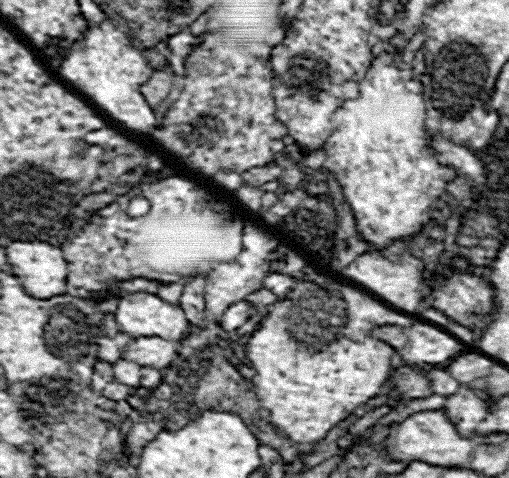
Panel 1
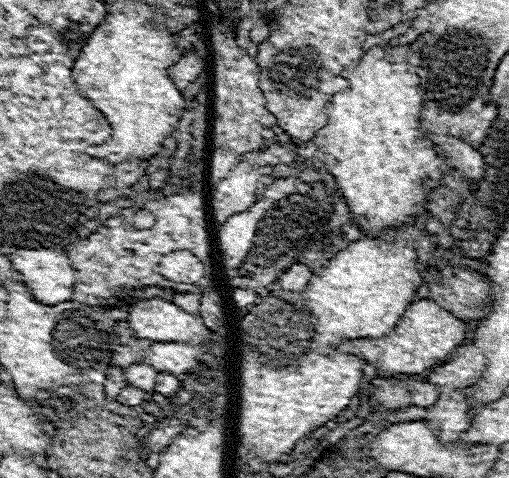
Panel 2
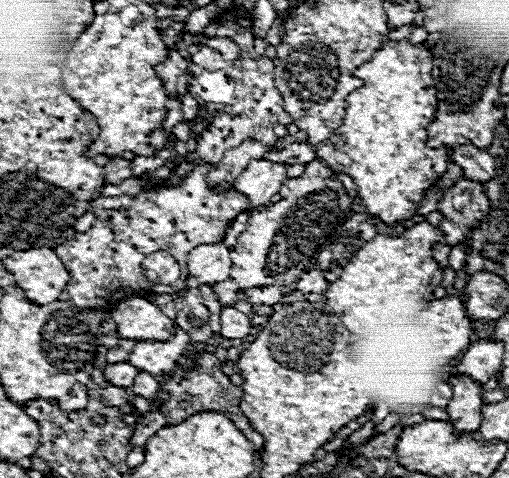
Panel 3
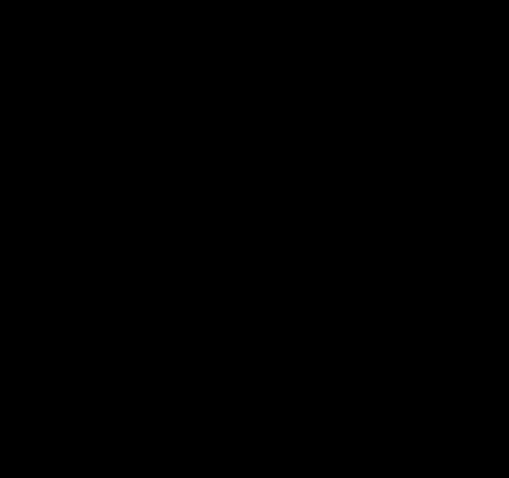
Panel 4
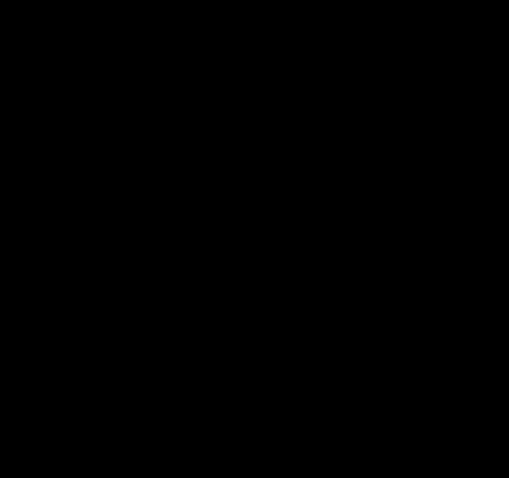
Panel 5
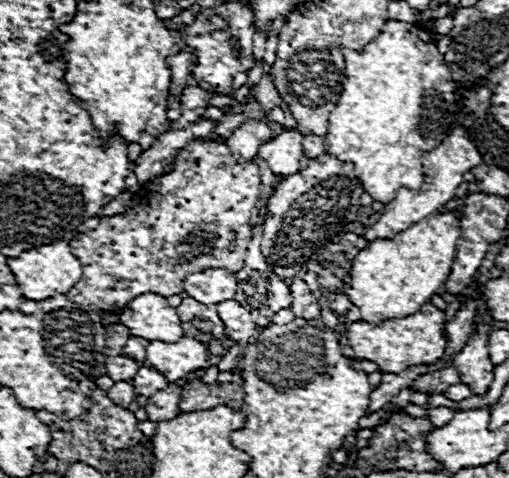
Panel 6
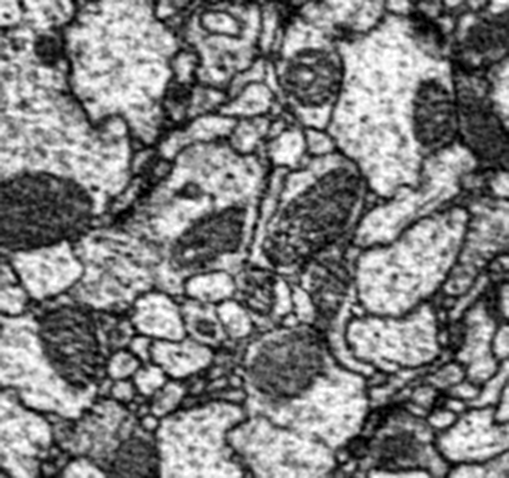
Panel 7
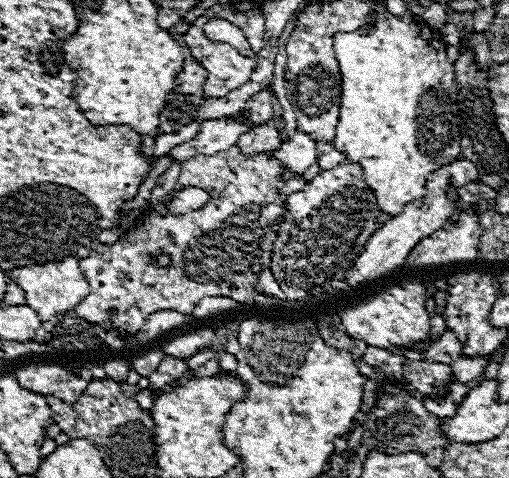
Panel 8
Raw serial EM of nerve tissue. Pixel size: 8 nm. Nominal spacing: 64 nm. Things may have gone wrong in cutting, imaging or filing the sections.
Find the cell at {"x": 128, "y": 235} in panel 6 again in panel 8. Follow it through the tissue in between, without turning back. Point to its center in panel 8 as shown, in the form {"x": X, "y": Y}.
{"x": 243, "y": 194}

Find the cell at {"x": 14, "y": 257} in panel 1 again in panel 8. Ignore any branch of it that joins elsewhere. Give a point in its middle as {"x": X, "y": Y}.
{"x": 52, "y": 289}

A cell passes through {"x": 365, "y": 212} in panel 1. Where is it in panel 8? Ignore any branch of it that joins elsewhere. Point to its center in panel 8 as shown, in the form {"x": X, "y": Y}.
{"x": 399, "y": 117}

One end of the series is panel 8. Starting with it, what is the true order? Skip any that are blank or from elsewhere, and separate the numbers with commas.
8, 7, 6, 3, 2, 1

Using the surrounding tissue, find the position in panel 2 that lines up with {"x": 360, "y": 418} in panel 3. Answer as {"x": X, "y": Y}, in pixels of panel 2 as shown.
{"x": 340, "y": 418}

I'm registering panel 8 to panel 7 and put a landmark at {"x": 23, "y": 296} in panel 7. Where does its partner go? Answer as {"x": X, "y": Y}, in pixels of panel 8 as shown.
{"x": 29, "y": 319}

